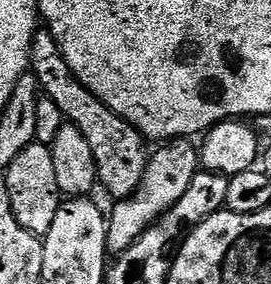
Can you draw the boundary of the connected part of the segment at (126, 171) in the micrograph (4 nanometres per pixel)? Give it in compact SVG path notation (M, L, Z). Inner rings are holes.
M46 28L40 29L31 42L29 70L38 80L40 91L46 98L53 100L53 104L61 108L64 119L76 126L81 131L81 136L85 136L97 164L98 185L104 186L112 194L112 199L128 198L137 184L141 184L141 176L145 176L149 157L148 143L138 128L117 116L117 112L113 112L101 99L93 96L93 92L89 92L89 88L85 88L85 84L81 84L77 76L73 76L57 40Z

